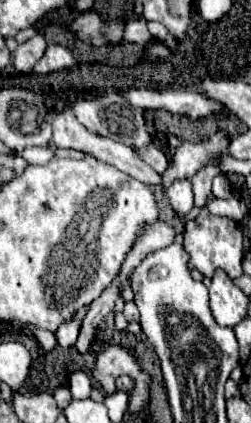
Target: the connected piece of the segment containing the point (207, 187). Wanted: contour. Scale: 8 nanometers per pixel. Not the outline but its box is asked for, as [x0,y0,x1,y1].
[192,165,226,207]

